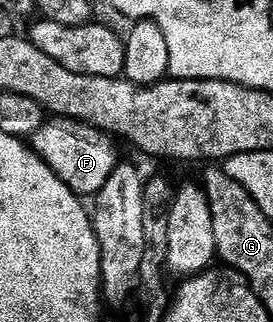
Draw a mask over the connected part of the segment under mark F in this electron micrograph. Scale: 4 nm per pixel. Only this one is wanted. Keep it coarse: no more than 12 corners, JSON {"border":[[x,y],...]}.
{"border":[[45,119],[32,151],[75,196],[95,197],[116,169],[113,137]]}

